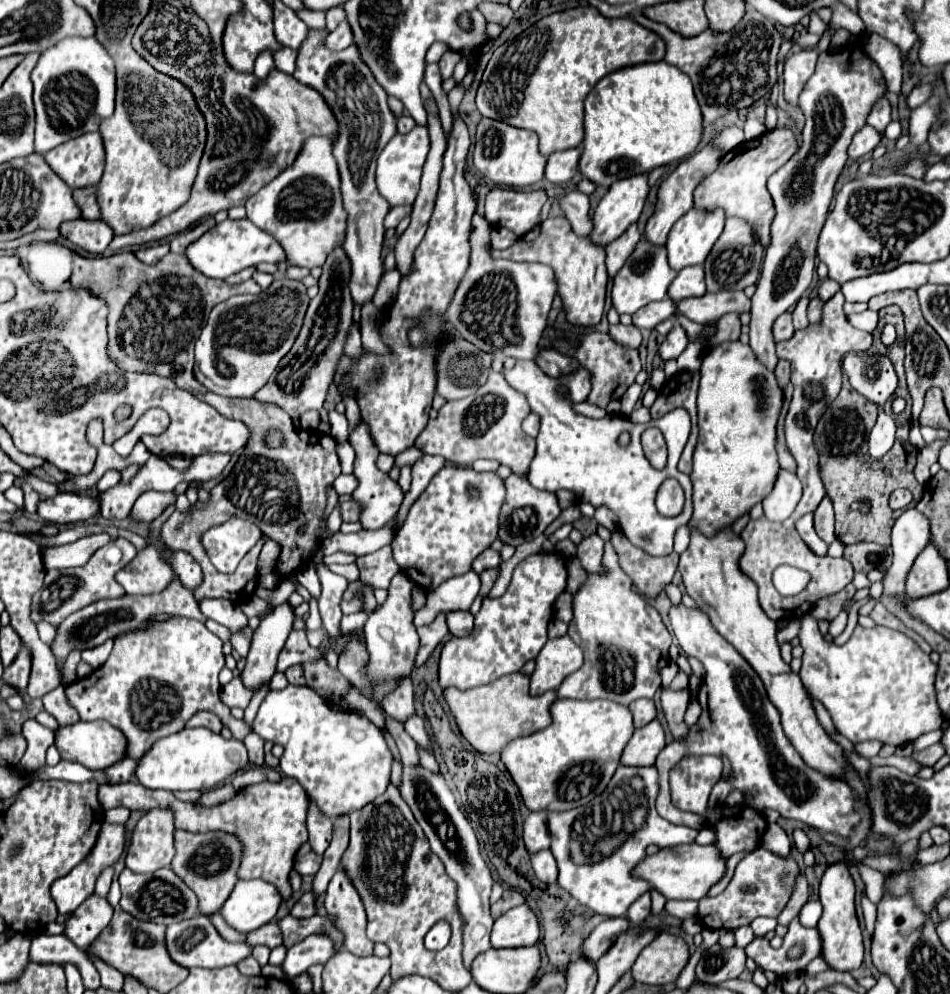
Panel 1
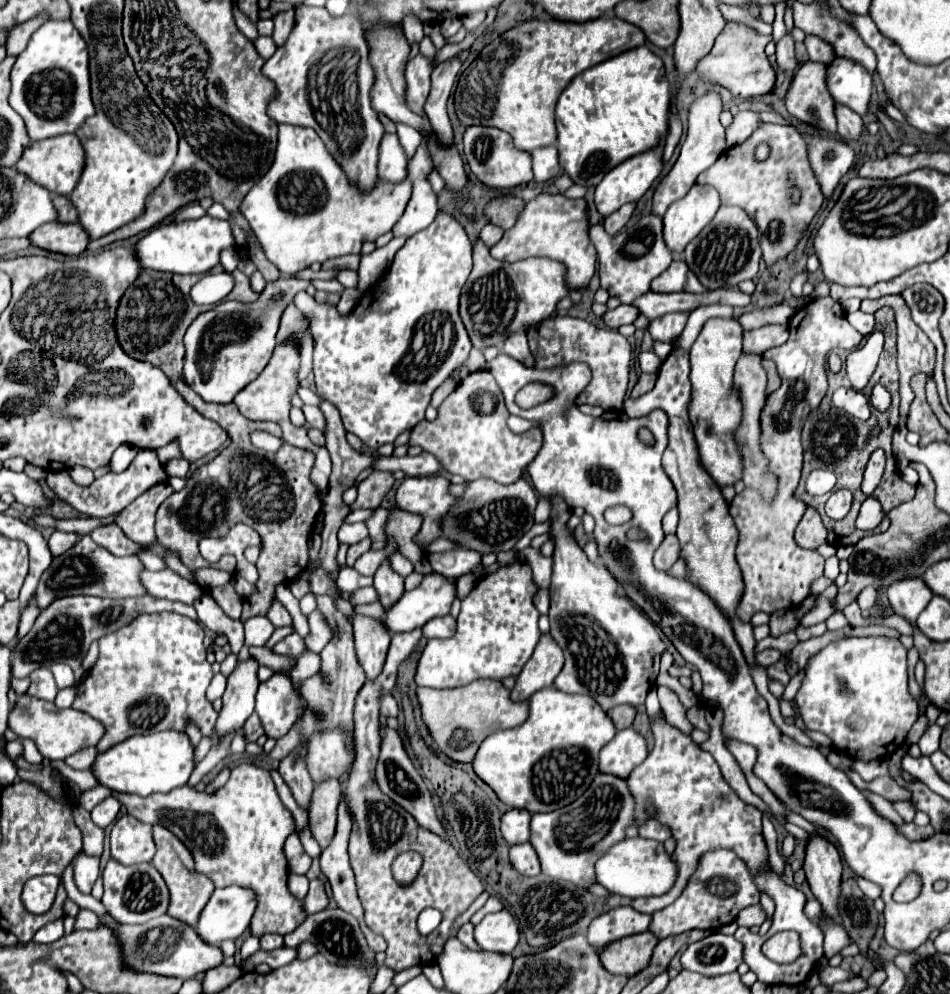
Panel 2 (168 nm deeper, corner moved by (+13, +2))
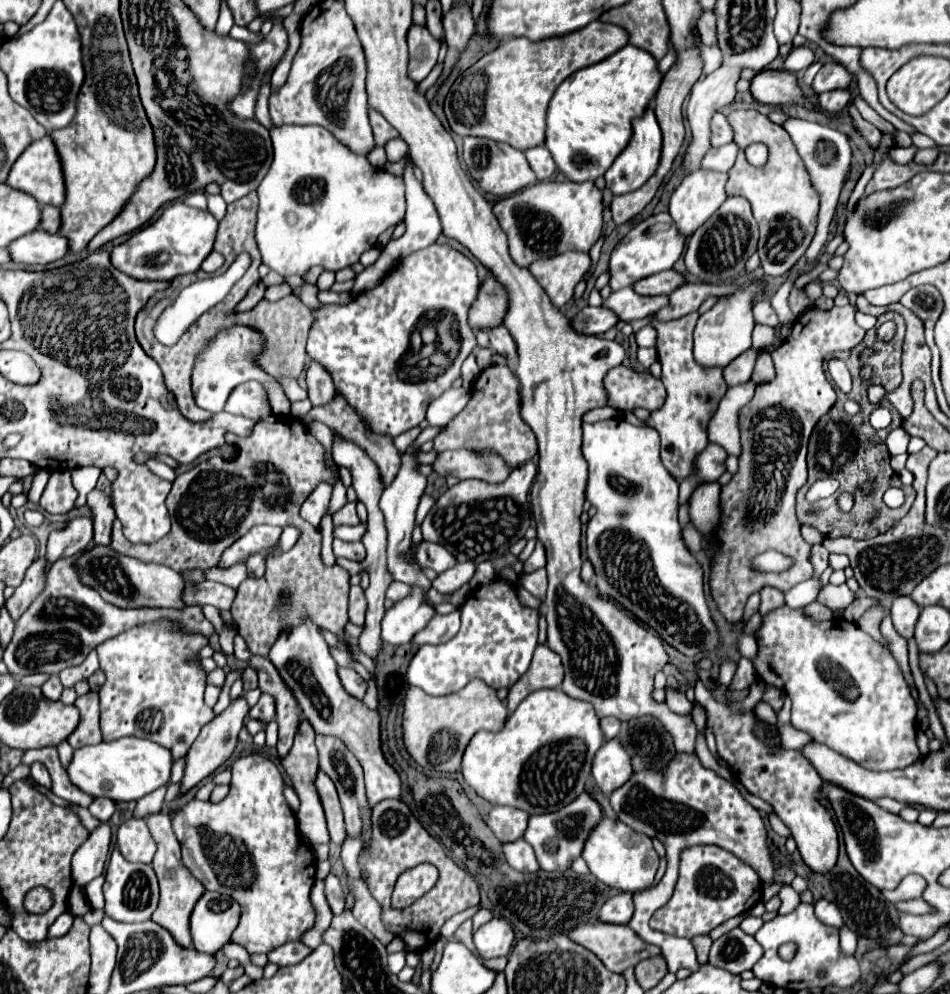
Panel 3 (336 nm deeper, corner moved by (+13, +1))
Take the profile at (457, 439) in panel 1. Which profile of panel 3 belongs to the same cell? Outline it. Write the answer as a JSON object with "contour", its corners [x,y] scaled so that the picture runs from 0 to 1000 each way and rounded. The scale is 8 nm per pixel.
{"contour":[[[518,367],[507,373],[497,389],[497,401],[488,413],[467,430],[467,434],[457,442],[459,454],[469,452],[520,452],[524,454],[537,470],[547,470],[566,456],[566,446],[562,434],[547,420],[547,383],[543,381],[539,369]]]}

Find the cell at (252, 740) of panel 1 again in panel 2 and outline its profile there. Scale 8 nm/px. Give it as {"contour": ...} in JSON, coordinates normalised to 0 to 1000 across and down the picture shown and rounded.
{"contour":[[[265,718],[265,720],[257,726],[255,736],[257,736],[257,740],[259,740],[259,746],[269,746],[269,744],[278,738],[278,734],[274,732],[274,724],[272,724],[269,718]]]}

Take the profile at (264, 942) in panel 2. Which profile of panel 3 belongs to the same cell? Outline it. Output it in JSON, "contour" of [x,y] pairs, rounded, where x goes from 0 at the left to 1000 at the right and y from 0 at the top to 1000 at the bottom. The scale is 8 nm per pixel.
{"contour":[[[303,949],[303,951],[297,951],[295,955],[288,955],[286,959],[282,959],[282,965],[284,969],[291,969],[293,973],[303,973],[303,971],[309,971],[309,969],[316,969],[318,965],[322,965],[324,961],[328,959],[326,953],[322,953],[320,949]]]}

